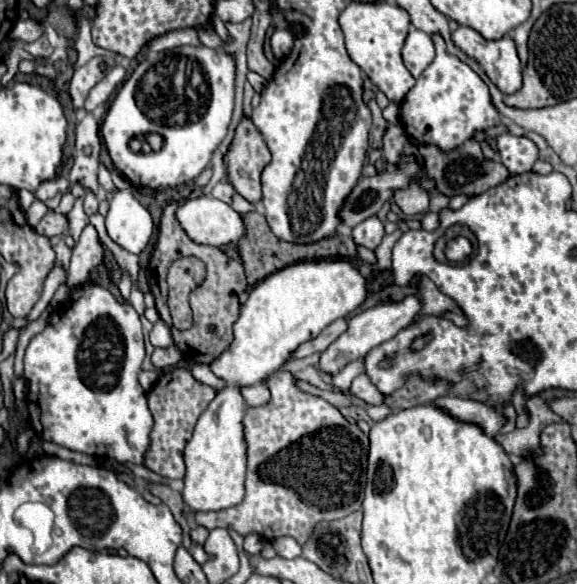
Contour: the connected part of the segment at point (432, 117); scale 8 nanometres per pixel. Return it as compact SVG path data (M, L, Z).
M433 35L433 41L435 41L437 57L421 73L421 77L417 79L417 85L403 99L401 119L407 135L415 145L433 141L443 151L449 151L459 147L463 141L471 139L475 131L499 125L501 115L493 107L489 89L479 79L479 75L469 65L459 61L455 55L449 55L439 35Z

